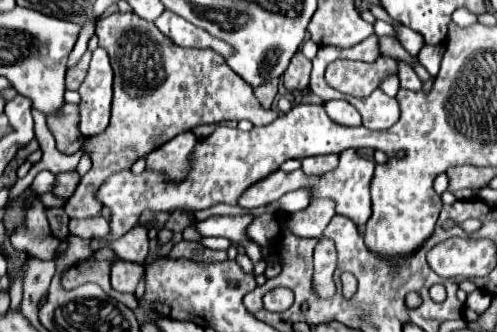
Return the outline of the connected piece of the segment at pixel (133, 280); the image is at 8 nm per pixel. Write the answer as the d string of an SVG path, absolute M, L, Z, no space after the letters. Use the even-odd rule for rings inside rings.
M121 258L113 260L113 264L111 264L111 286L113 286L113 290L135 294L141 278L143 278L143 270L139 264L127 262Z

